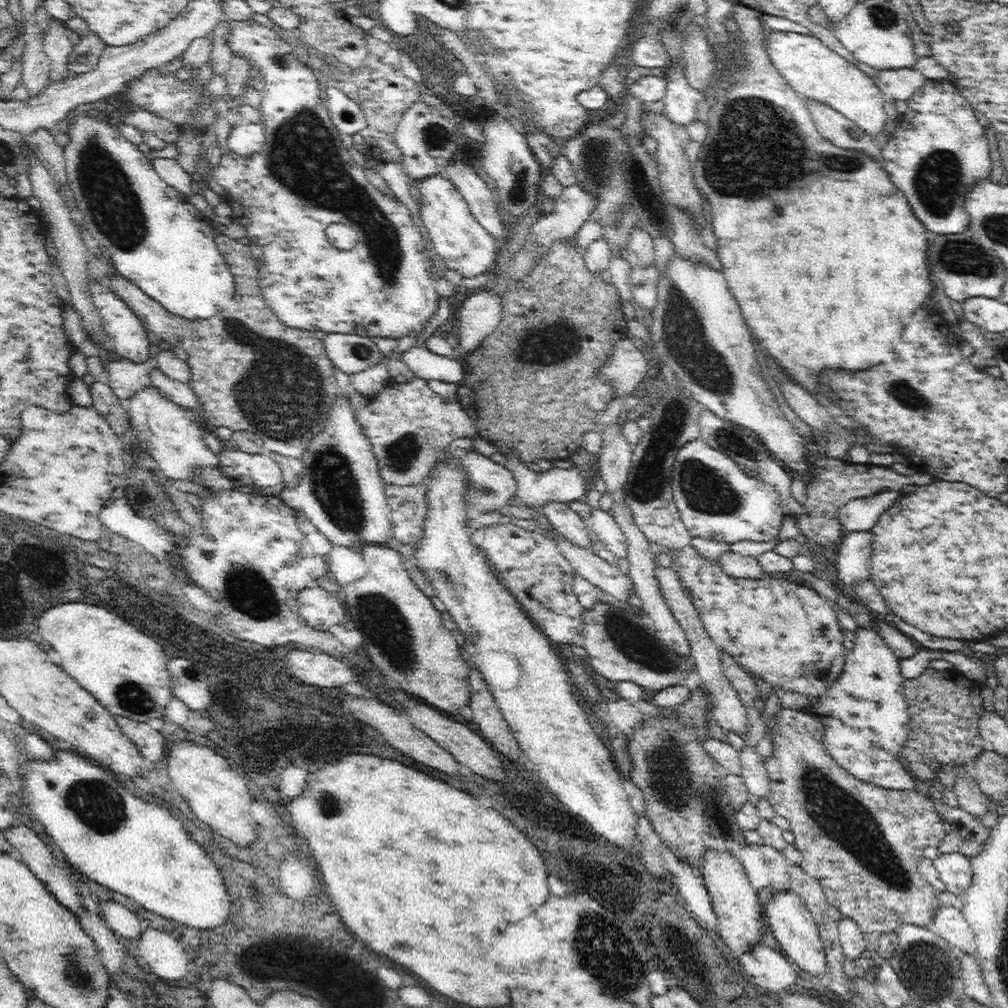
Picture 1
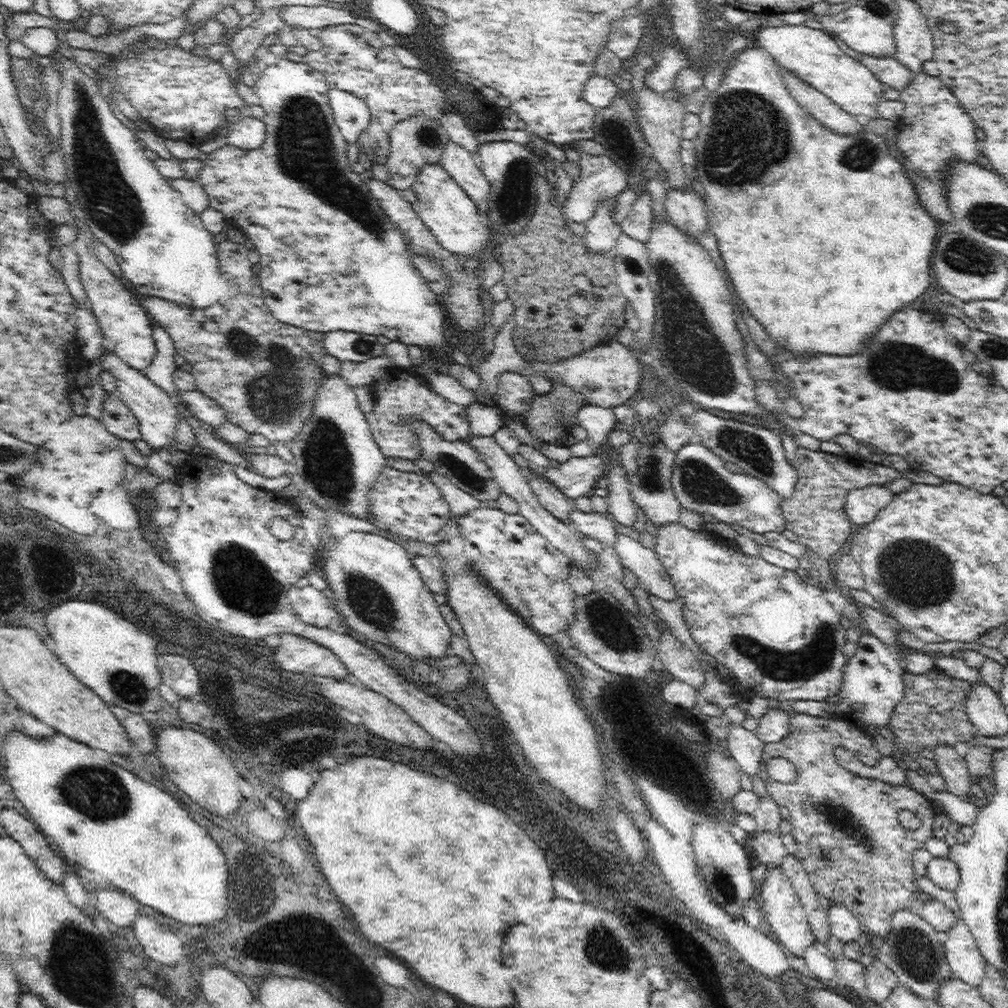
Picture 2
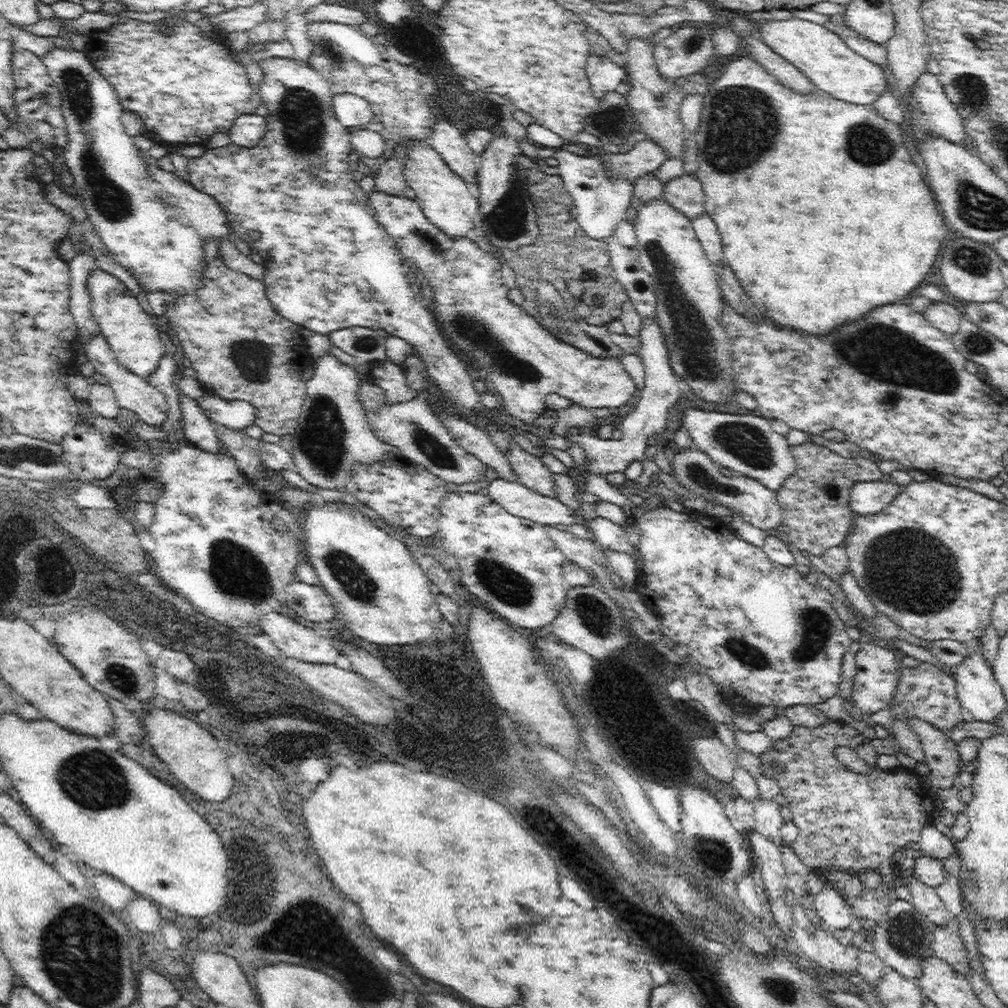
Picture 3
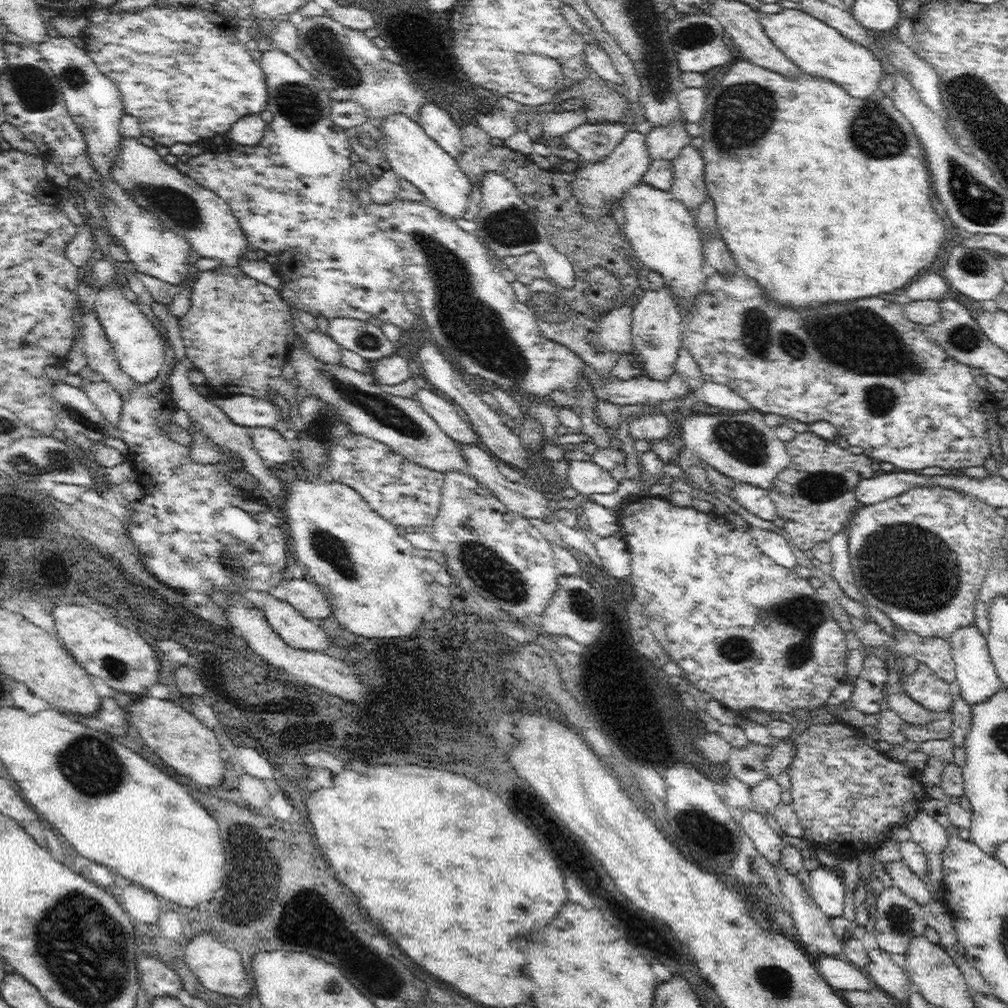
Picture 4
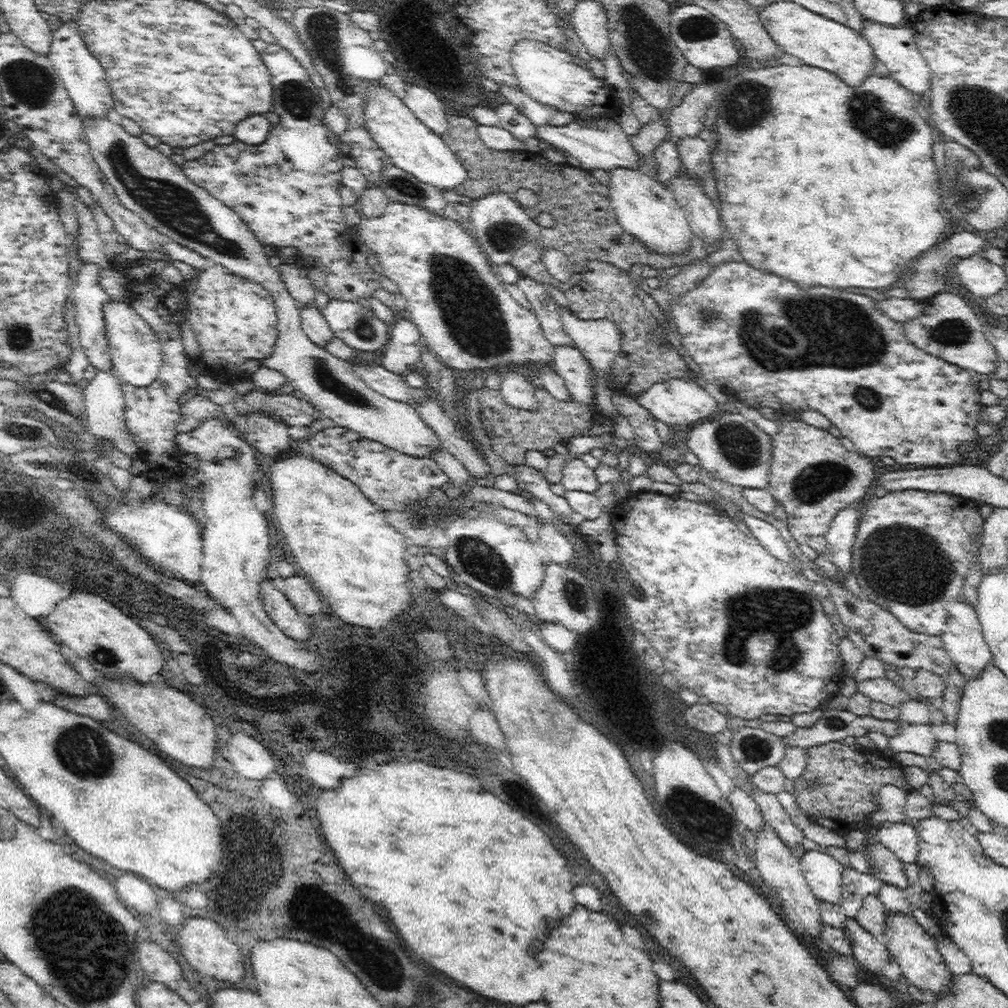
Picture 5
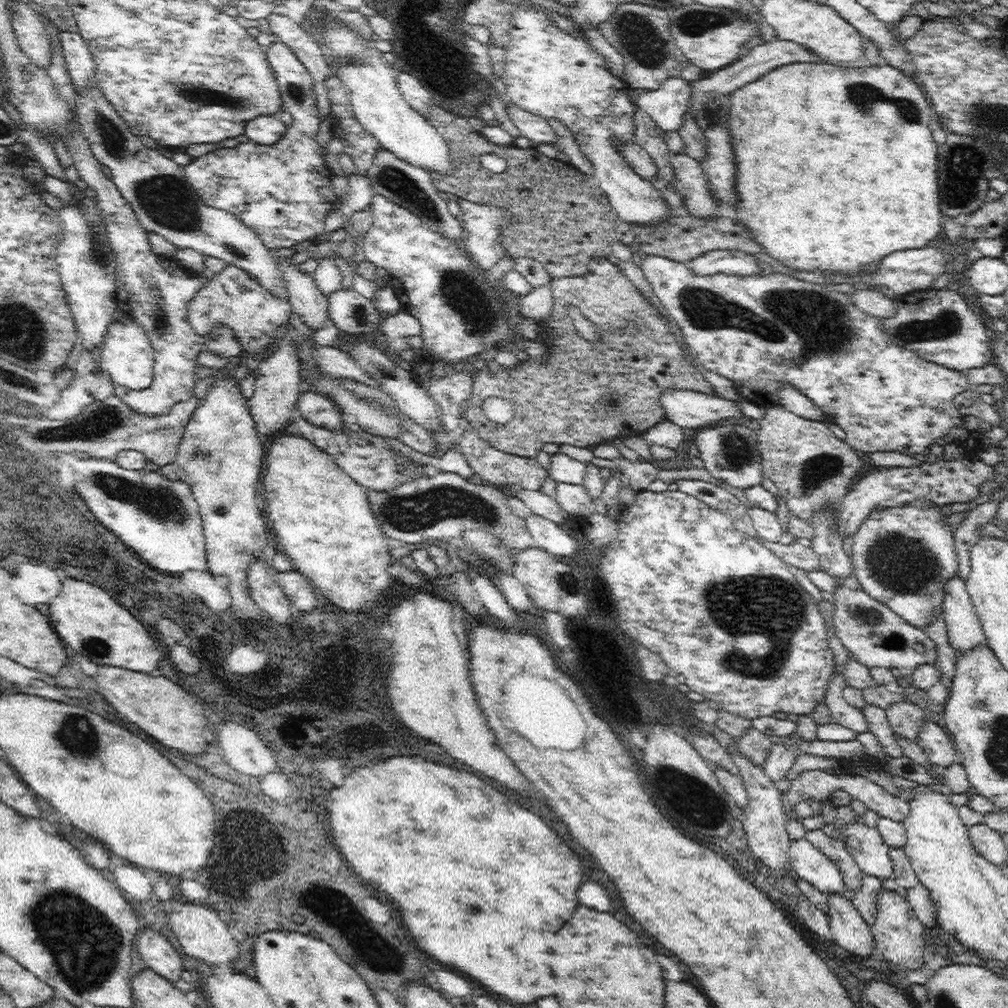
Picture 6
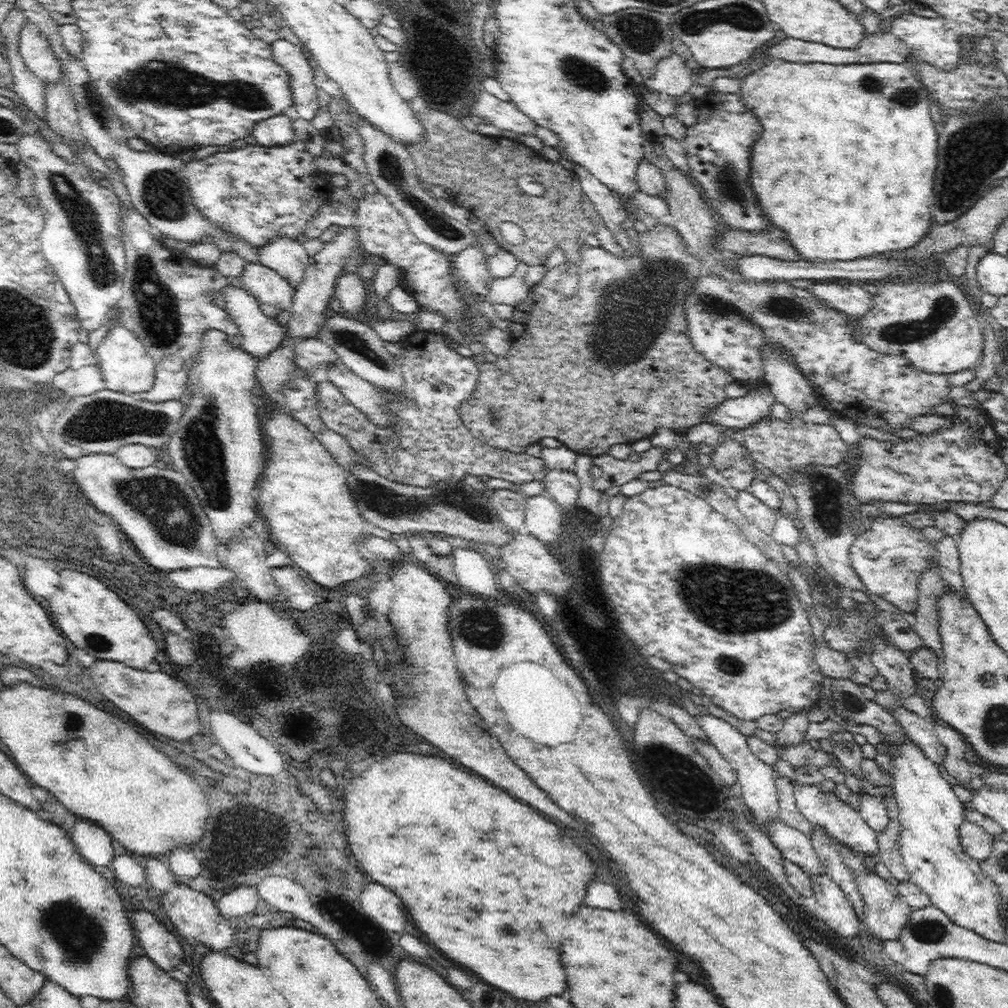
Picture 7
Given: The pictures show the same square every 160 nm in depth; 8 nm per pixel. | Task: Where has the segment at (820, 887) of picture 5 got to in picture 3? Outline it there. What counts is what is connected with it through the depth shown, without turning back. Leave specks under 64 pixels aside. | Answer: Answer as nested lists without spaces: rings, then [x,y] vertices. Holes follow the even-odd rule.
[[[826,887],[822,893],[815,895],[813,902],[818,916],[822,918],[828,930],[843,931],[852,924],[854,913],[846,906],[836,889]]]

